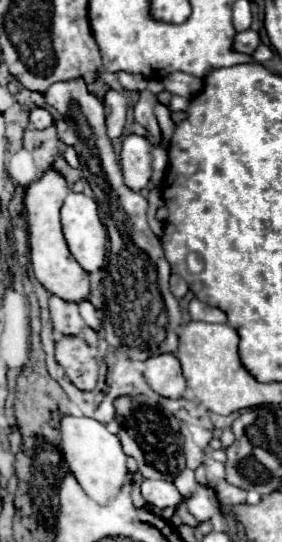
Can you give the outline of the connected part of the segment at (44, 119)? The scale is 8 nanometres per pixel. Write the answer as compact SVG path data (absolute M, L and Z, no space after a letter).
M43 107L33 109L33 111L31 111L31 115L29 115L29 119L31 119L33 127L37 127L37 129L45 129L45 127L49 127L49 125L53 123L51 113L49 113L47 109L43 109Z

